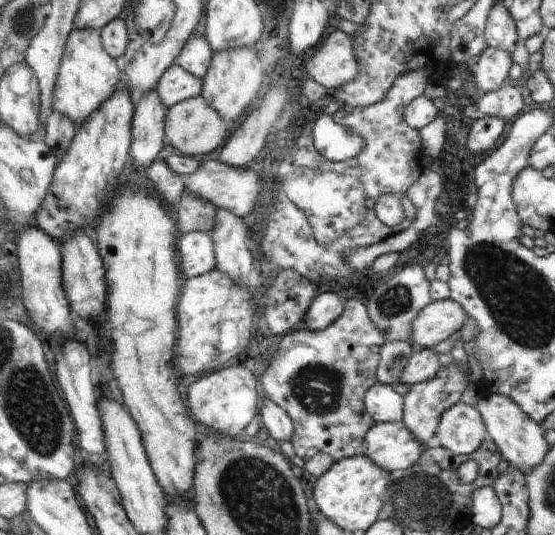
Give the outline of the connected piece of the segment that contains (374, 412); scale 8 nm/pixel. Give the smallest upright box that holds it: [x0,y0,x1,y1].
[365,383,405,423]

